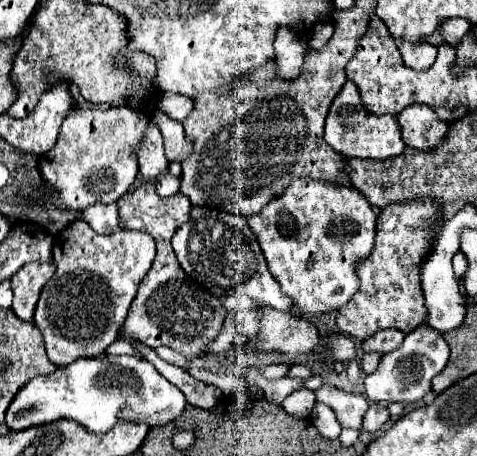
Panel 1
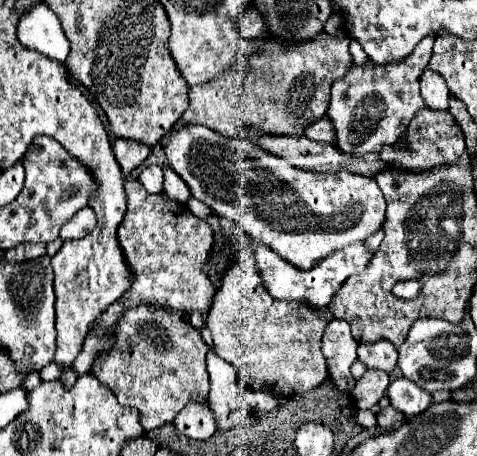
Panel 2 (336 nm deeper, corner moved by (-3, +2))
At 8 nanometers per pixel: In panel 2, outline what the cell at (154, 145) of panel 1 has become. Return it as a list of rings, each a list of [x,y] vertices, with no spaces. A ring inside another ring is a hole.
[[[117,138],[111,144],[115,160],[119,162],[123,174],[129,174],[133,168],[137,168],[139,164],[143,164],[143,160],[151,154],[149,146],[143,146],[141,142],[135,140],[125,140],[125,138]]]

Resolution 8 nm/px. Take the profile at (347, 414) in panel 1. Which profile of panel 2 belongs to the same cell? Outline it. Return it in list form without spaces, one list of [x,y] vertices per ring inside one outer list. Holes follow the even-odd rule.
[[[393,406],[389,408],[383,408],[379,414],[377,414],[377,422],[379,422],[379,428],[383,430],[393,430],[397,424],[401,424],[405,420],[405,414],[395,410]]]

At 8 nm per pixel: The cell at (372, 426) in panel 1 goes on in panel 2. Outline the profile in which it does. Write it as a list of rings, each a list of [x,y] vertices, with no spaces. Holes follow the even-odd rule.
[[[397,378],[389,384],[387,396],[391,400],[391,406],[397,408],[399,412],[405,412],[407,418],[413,418],[421,412],[425,412],[433,400],[433,396],[429,392],[425,392],[423,388],[419,388],[417,384],[413,384],[411,380],[405,378]]]

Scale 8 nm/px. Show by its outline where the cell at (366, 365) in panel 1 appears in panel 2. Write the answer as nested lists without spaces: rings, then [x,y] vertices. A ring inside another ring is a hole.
[[[375,368],[367,370],[365,376],[357,380],[353,388],[353,398],[361,410],[369,410],[385,396],[387,386],[389,386],[387,372],[381,372]]]

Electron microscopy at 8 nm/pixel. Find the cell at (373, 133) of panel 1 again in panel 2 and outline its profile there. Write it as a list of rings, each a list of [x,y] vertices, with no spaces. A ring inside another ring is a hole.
[[[325,116],[323,120],[317,120],[315,124],[307,126],[305,128],[305,136],[309,140],[317,140],[317,142],[333,142],[335,140],[335,132],[333,132],[333,126],[331,126],[331,120]]]

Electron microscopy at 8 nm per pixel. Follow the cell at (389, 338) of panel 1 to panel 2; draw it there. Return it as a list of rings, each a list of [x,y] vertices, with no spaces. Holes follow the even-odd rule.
[[[379,340],[377,344],[359,344],[357,352],[359,360],[365,362],[367,368],[377,368],[387,374],[397,368],[397,348],[387,340]]]

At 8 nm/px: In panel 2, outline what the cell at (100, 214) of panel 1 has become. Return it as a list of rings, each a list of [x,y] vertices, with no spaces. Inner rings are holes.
[[[81,208],[67,224],[63,224],[61,228],[61,238],[63,240],[75,240],[75,238],[81,238],[85,234],[89,234],[93,228],[95,228],[95,214],[91,208]]]

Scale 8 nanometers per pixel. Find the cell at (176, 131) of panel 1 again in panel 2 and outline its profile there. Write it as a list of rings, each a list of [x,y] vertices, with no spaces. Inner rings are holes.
[[[187,124],[183,126],[181,130],[173,132],[169,136],[169,142],[167,142],[167,148],[165,148],[165,154],[167,154],[167,160],[171,164],[171,168],[185,180],[185,184],[189,186],[189,192],[193,198],[201,200],[203,204],[207,204],[211,210],[215,210],[217,216],[221,218],[231,218],[237,226],[241,226],[247,234],[251,234],[253,240],[269,246],[273,252],[277,252],[281,258],[285,258],[287,262],[291,262],[293,266],[301,268],[301,270],[309,270],[313,268],[321,258],[329,256],[331,252],[343,248],[343,246],[349,246],[353,242],[359,242],[359,240],[367,240],[371,234],[375,234],[383,222],[385,222],[385,198],[383,198],[383,192],[377,188],[377,182],[373,178],[367,178],[367,176],[359,176],[359,174],[353,174],[353,172],[347,172],[347,170],[341,170],[337,176],[333,174],[317,174],[317,172],[301,172],[293,166],[289,166],[283,158],[279,156],[273,156],[269,152],[265,152],[261,146],[257,144],[251,144],[249,140],[245,138],[227,138],[227,136],[221,136],[219,132],[207,128],[207,126],[193,126],[193,124]]]

